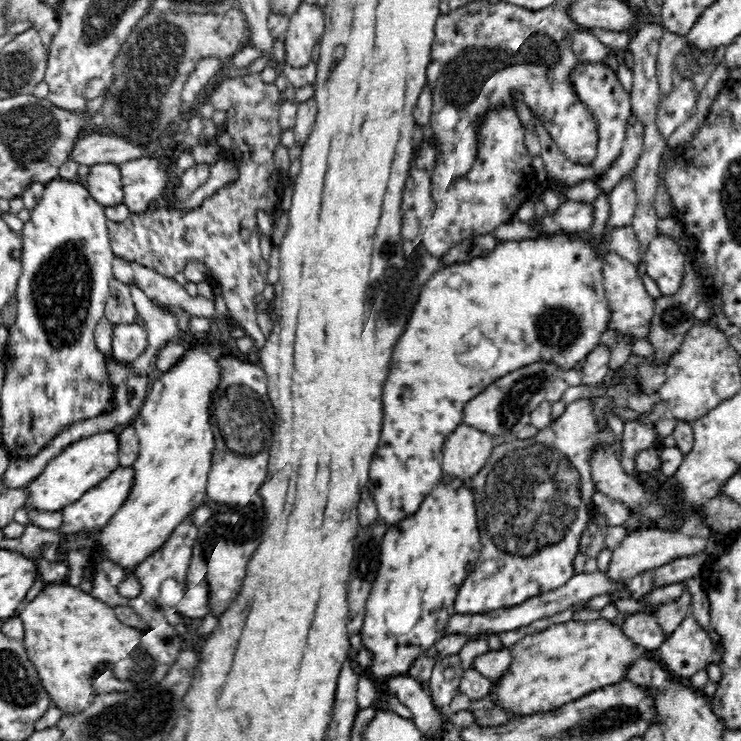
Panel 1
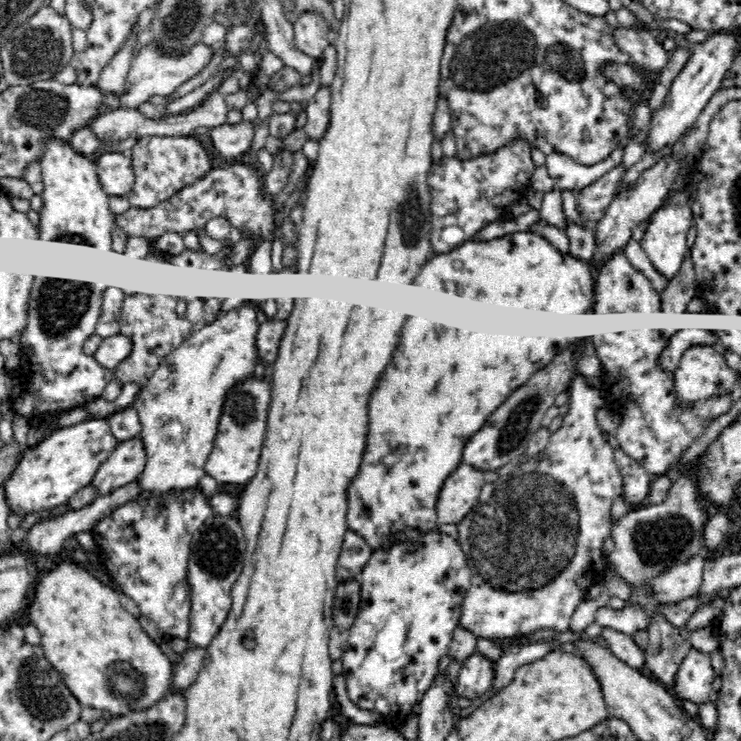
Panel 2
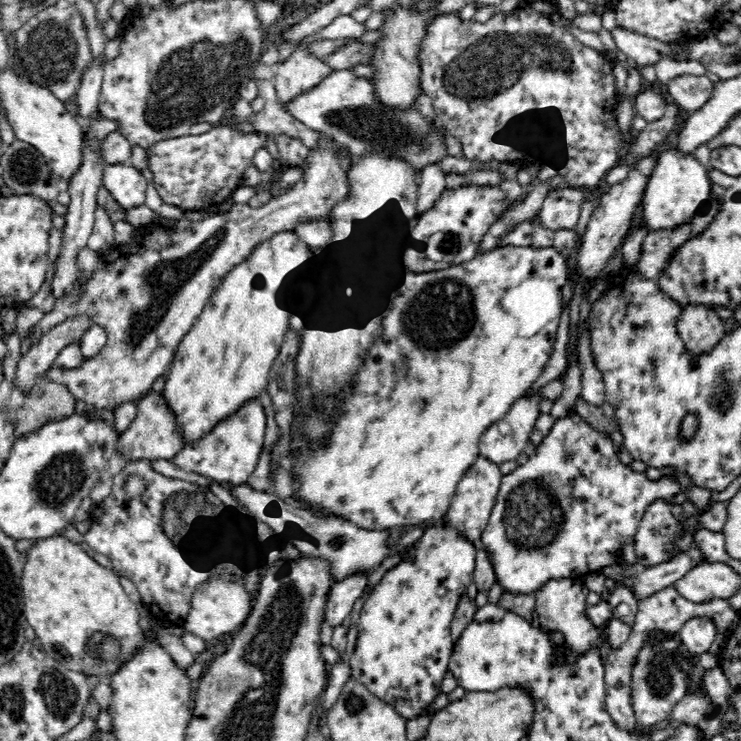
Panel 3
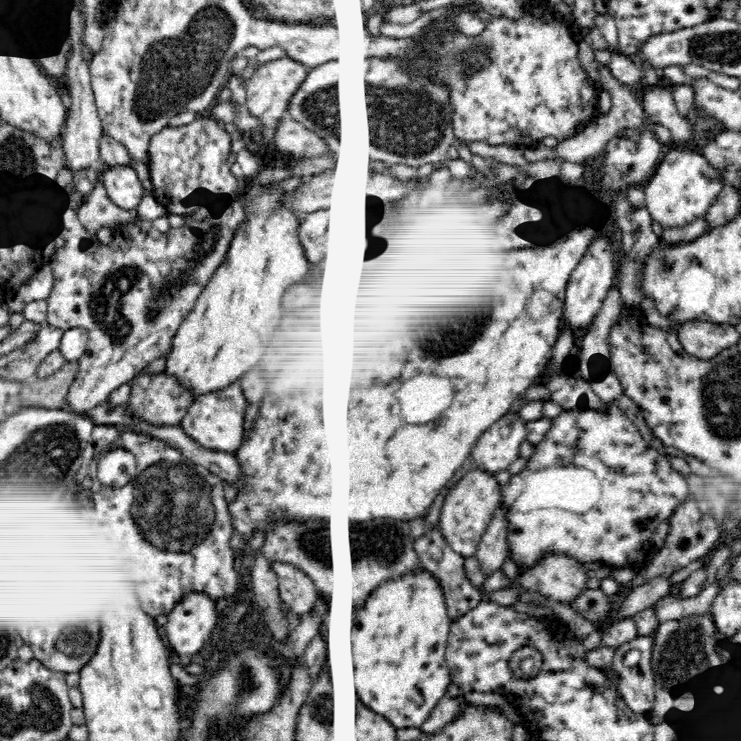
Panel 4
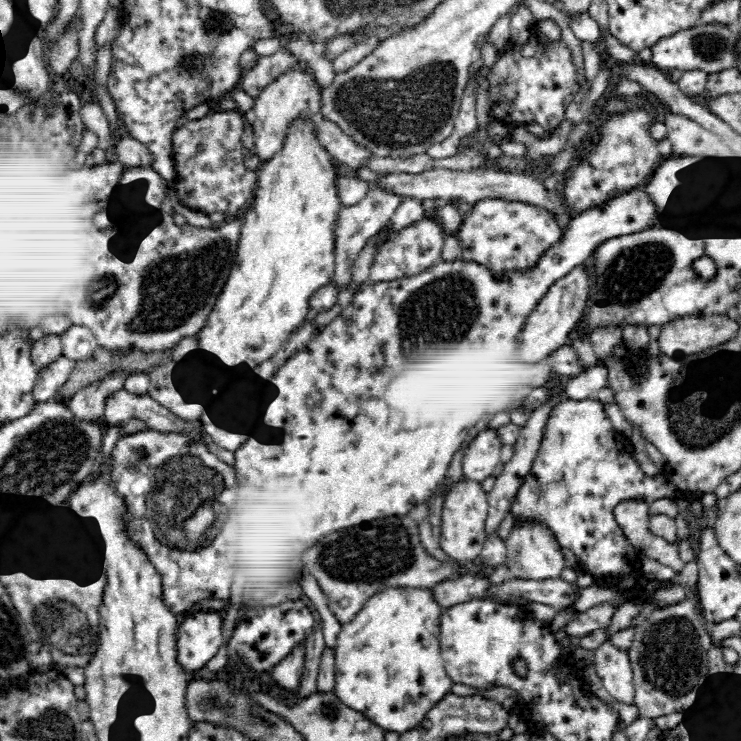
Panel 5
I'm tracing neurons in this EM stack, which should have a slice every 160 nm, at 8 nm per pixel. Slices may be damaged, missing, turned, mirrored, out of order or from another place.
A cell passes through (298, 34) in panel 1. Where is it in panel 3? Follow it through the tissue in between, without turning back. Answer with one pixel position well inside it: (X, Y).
(302, 74)

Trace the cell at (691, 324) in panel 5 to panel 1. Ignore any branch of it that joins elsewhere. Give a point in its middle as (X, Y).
(705, 371)

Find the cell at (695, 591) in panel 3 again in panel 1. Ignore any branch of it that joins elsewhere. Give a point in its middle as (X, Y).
(647, 549)

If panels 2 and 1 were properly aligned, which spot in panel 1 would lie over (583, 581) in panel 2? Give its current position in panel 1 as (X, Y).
(587, 547)

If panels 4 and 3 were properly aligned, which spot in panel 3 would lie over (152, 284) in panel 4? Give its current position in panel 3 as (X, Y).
(166, 279)

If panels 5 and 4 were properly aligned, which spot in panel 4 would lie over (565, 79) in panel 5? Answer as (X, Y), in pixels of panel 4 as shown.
(568, 79)

